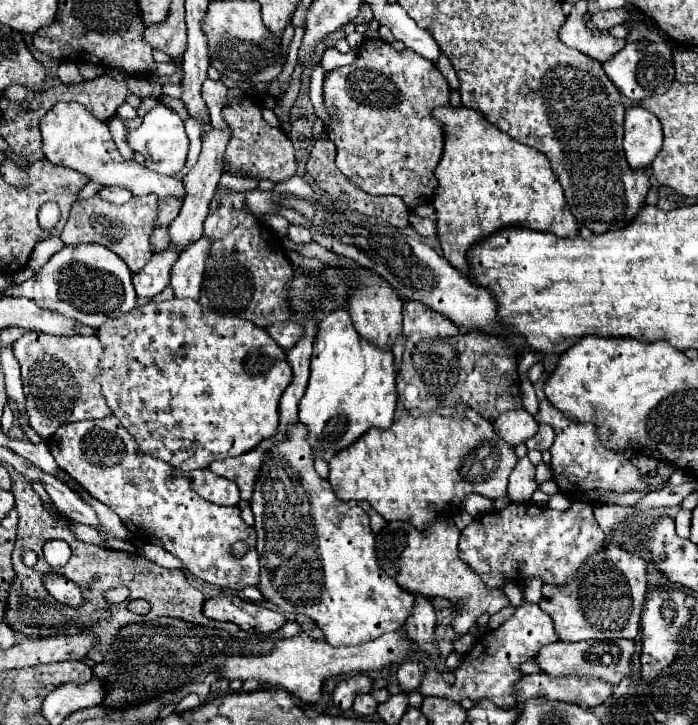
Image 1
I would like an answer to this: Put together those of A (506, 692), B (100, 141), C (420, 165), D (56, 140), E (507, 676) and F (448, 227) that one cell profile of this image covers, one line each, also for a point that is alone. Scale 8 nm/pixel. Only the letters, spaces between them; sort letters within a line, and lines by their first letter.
A E
B D
C
F

